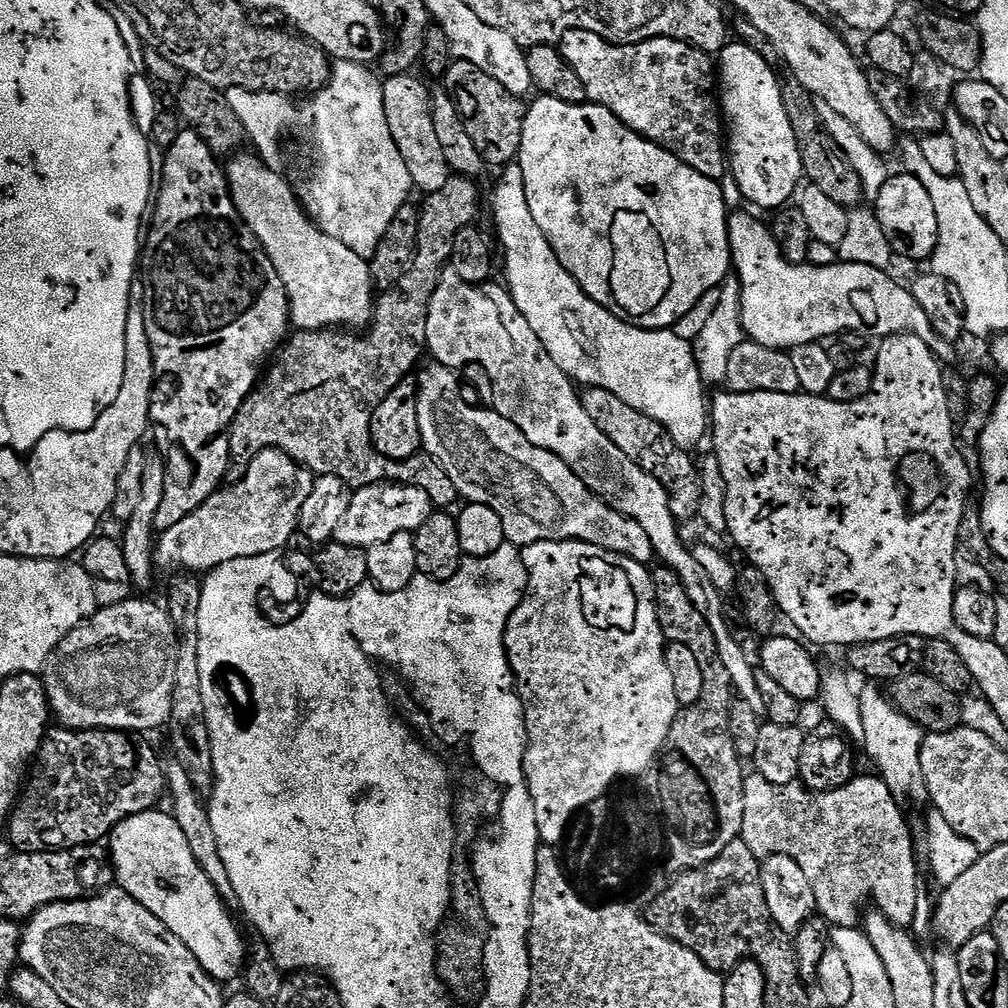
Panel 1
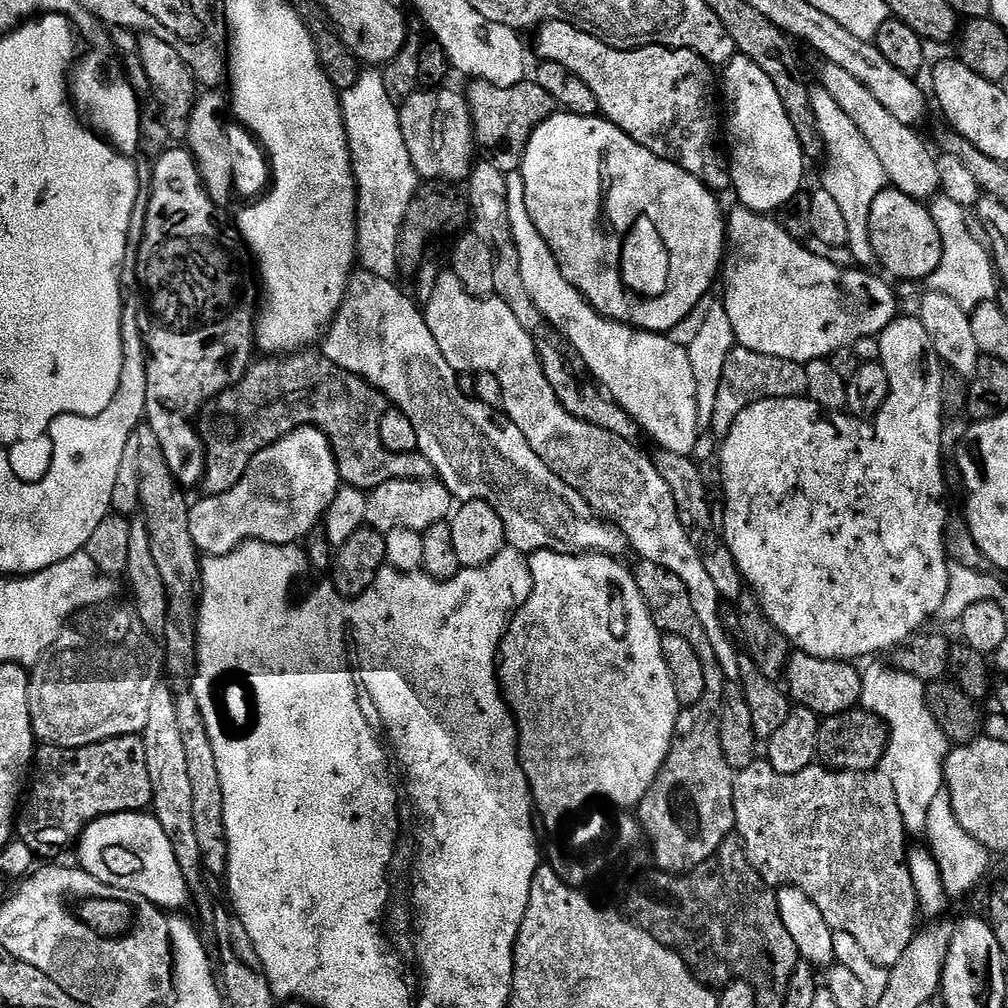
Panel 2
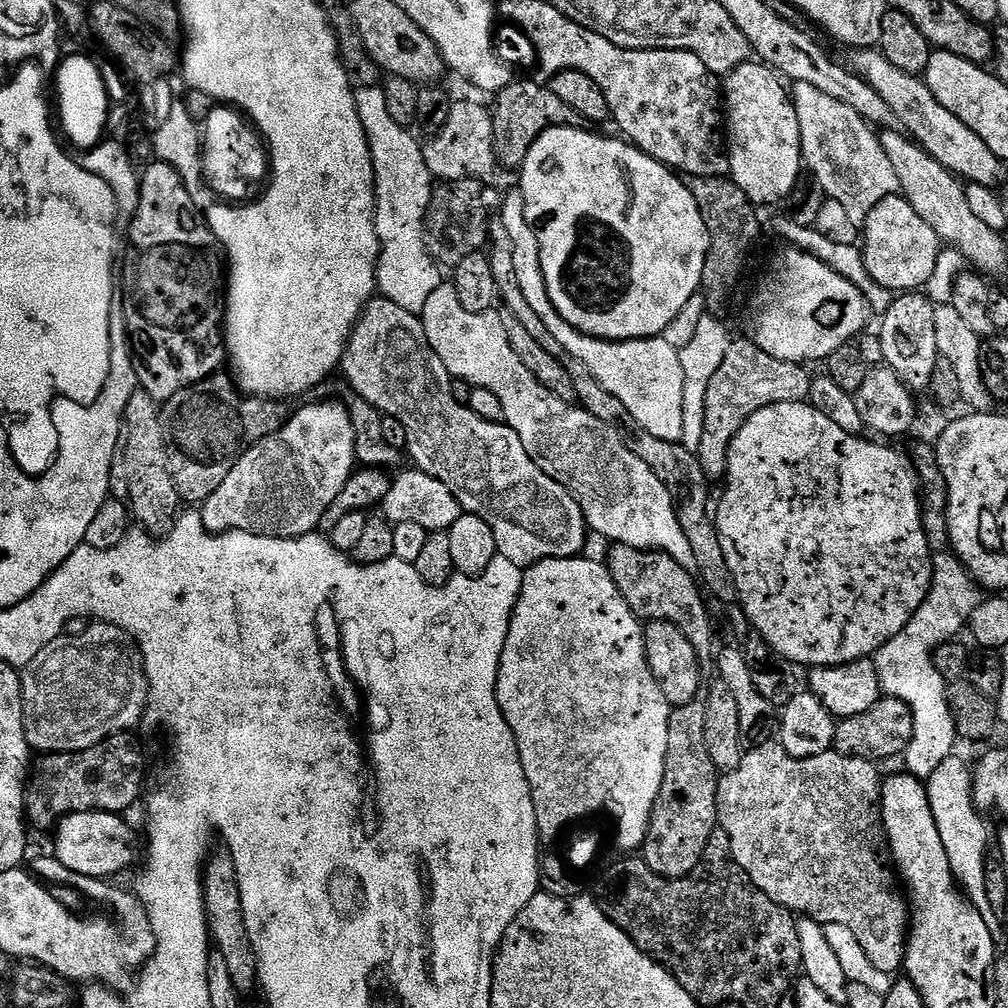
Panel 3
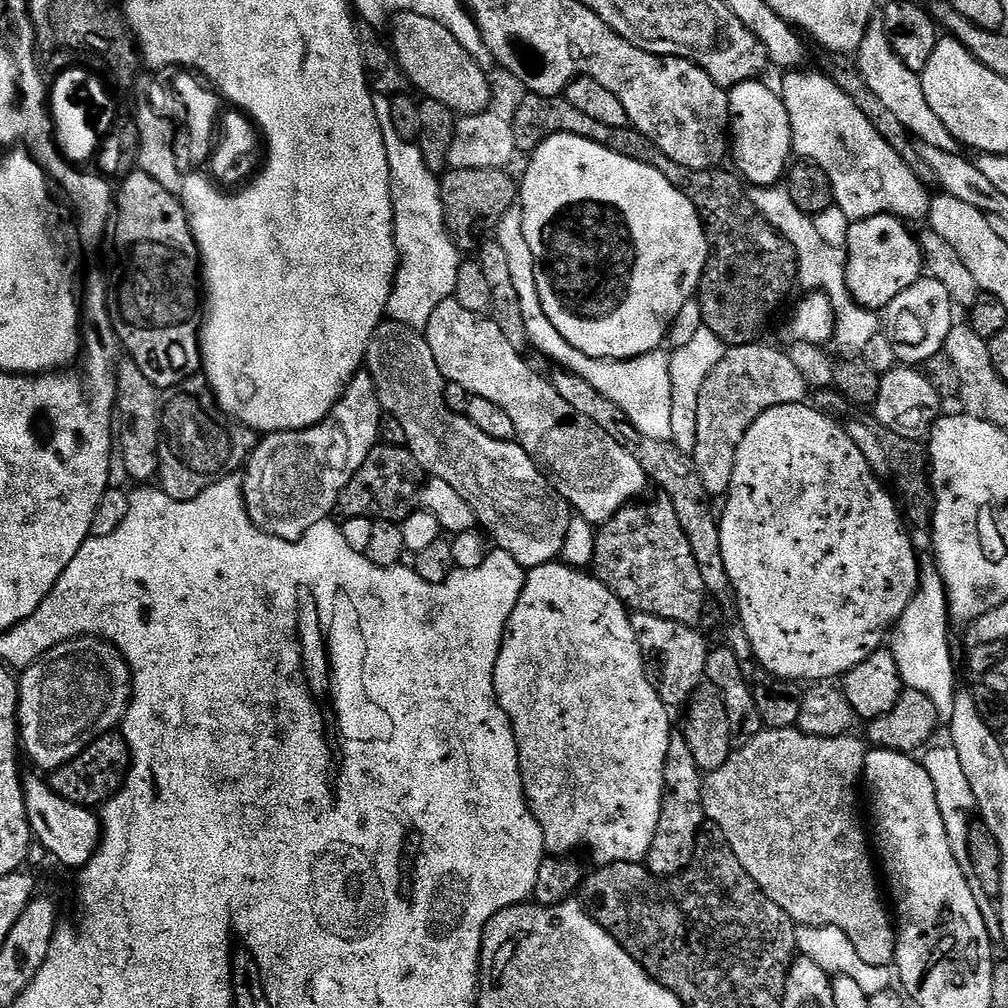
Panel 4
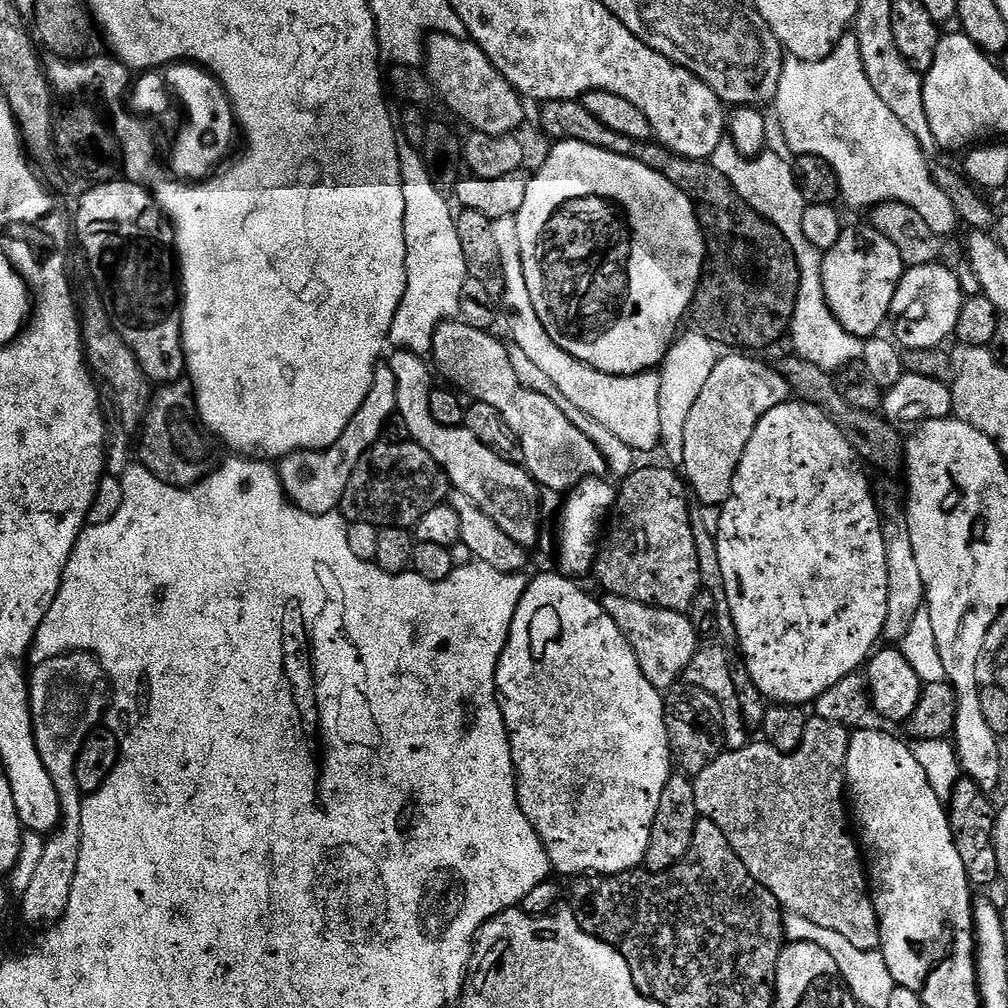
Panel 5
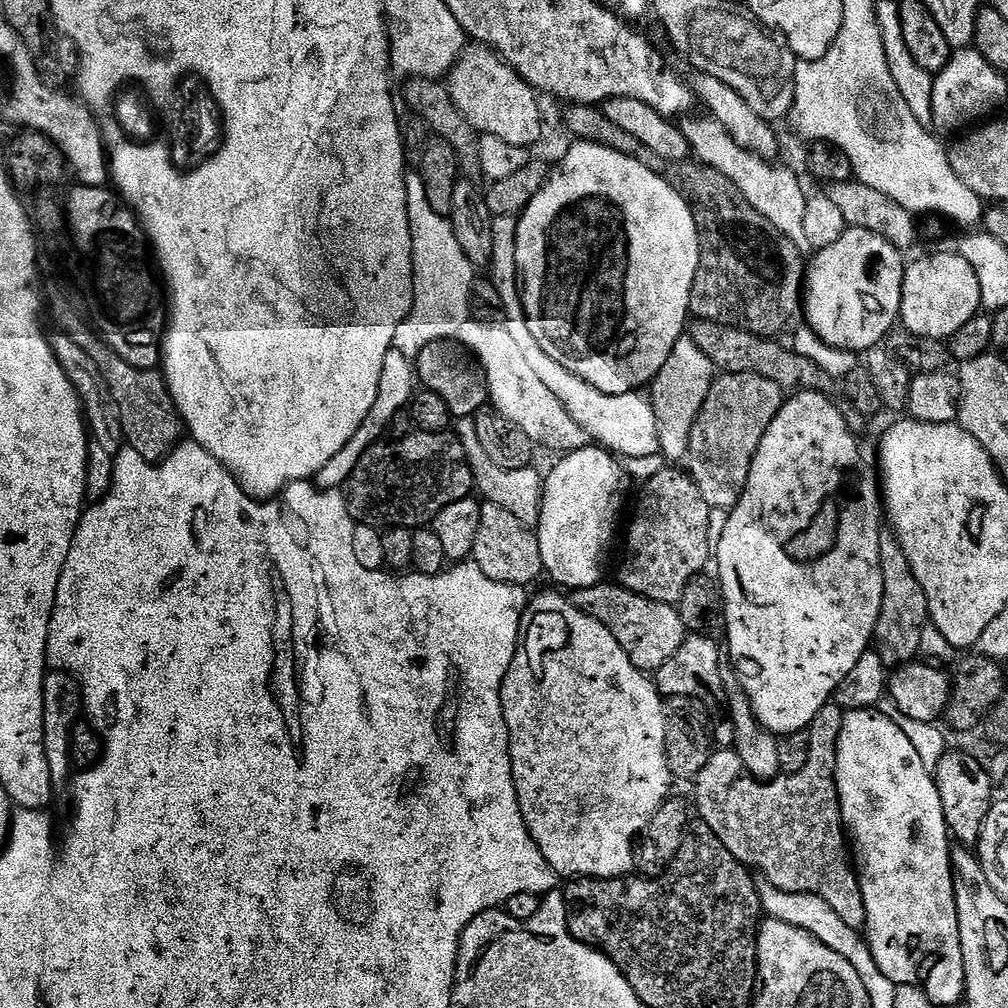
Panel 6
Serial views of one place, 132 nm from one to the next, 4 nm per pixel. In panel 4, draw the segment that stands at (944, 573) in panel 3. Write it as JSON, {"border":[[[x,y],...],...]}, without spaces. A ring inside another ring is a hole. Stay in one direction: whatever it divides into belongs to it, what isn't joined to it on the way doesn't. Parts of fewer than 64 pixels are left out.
{"border":[[[927,555],[920,556],[920,585],[891,633],[890,650],[894,654],[894,662],[898,662],[905,688],[926,694],[926,698],[934,702],[934,710],[941,718],[951,718],[958,685],[956,668],[952,665],[952,644],[948,641],[948,592],[944,589],[944,579],[940,577],[935,555]]]}

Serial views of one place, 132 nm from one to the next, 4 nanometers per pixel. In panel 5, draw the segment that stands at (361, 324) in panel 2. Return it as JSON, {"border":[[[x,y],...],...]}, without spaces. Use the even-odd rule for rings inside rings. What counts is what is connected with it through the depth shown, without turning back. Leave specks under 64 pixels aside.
{"border":[[[396,350],[393,353],[390,363],[394,370],[394,382],[398,386],[396,411],[398,420],[404,423],[405,430],[412,435],[409,436],[411,443],[422,446],[422,450],[426,450],[426,454],[430,454],[430,458],[434,458],[434,462],[442,466],[448,476],[449,485],[455,491],[466,494],[466,498],[470,498],[474,506],[482,510],[482,514],[498,522],[499,528],[505,534],[510,534],[514,542],[518,542],[525,550],[532,550],[540,540],[540,485],[527,468],[498,455],[493,448],[470,434],[468,428],[444,428],[439,425],[430,412],[430,396],[434,382],[429,361],[418,352]]]}

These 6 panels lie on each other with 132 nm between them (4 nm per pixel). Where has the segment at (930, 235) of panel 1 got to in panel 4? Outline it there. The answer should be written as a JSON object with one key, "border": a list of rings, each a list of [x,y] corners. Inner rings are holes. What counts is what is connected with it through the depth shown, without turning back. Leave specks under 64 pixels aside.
{"border":[[[871,216],[865,220],[853,220],[848,235],[848,246],[846,255],[848,265],[846,266],[846,282],[853,298],[858,301],[863,308],[873,310],[884,310],[902,290],[914,286],[922,278],[925,271],[924,255],[920,252],[919,239],[914,235],[907,223],[901,220],[899,216]]]}

